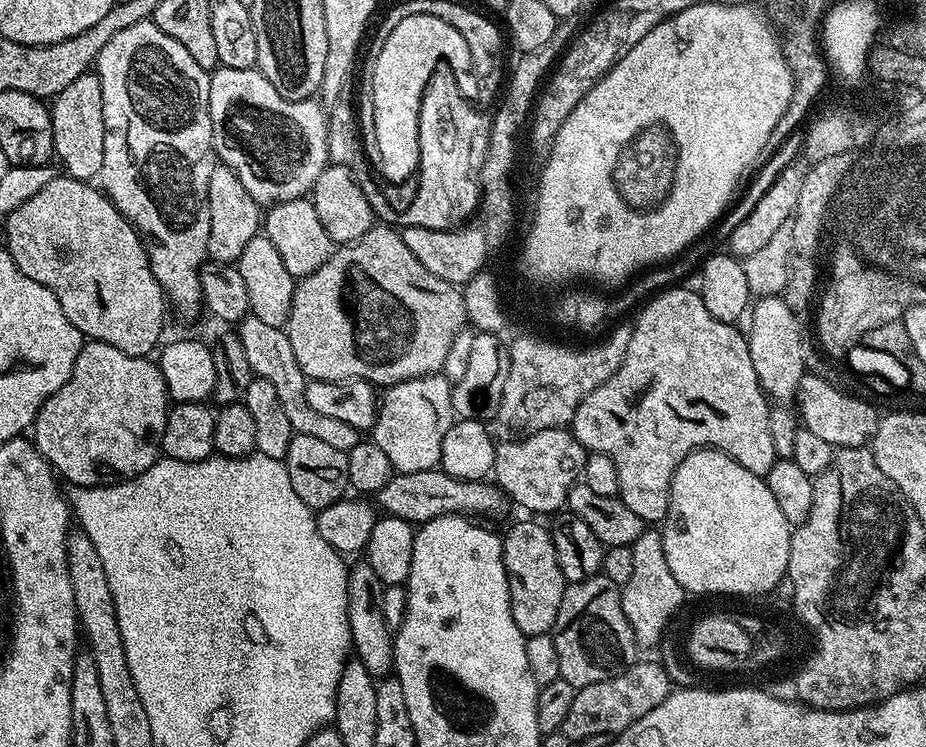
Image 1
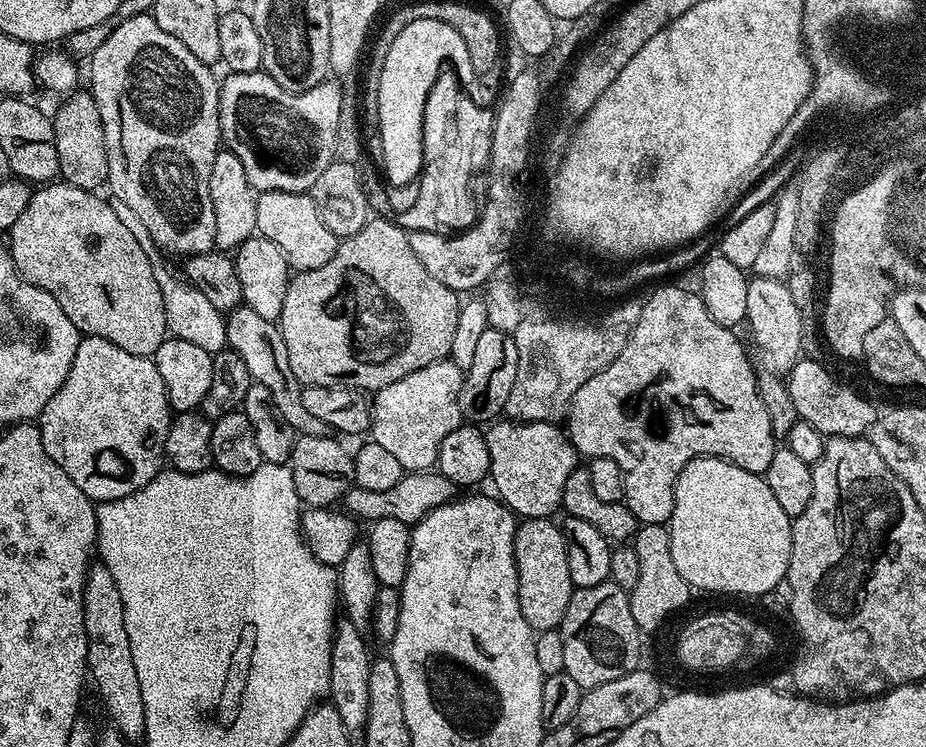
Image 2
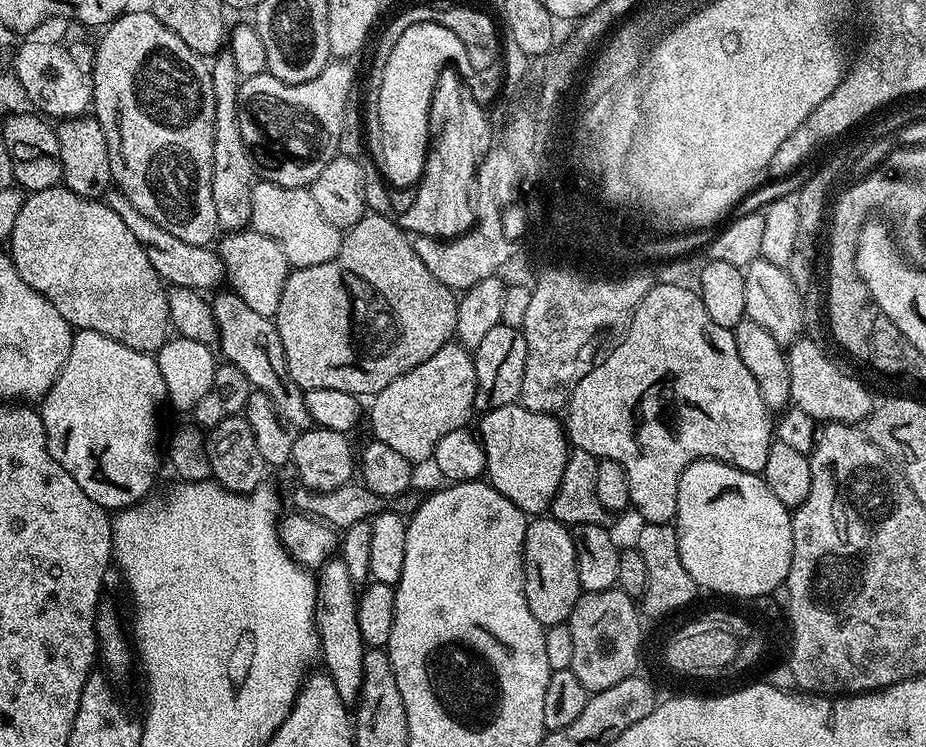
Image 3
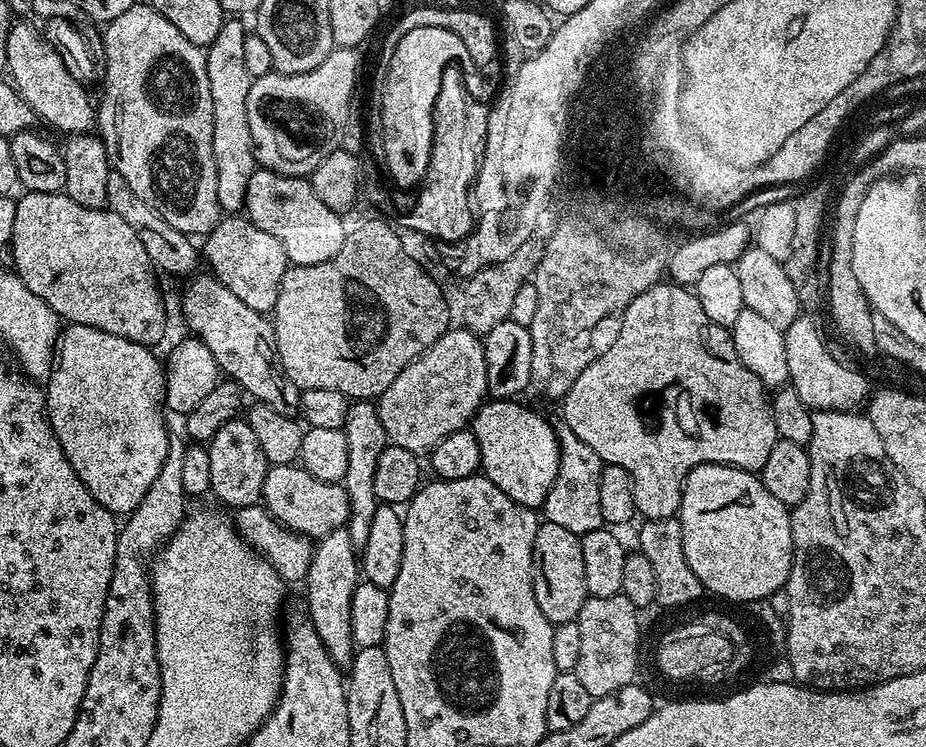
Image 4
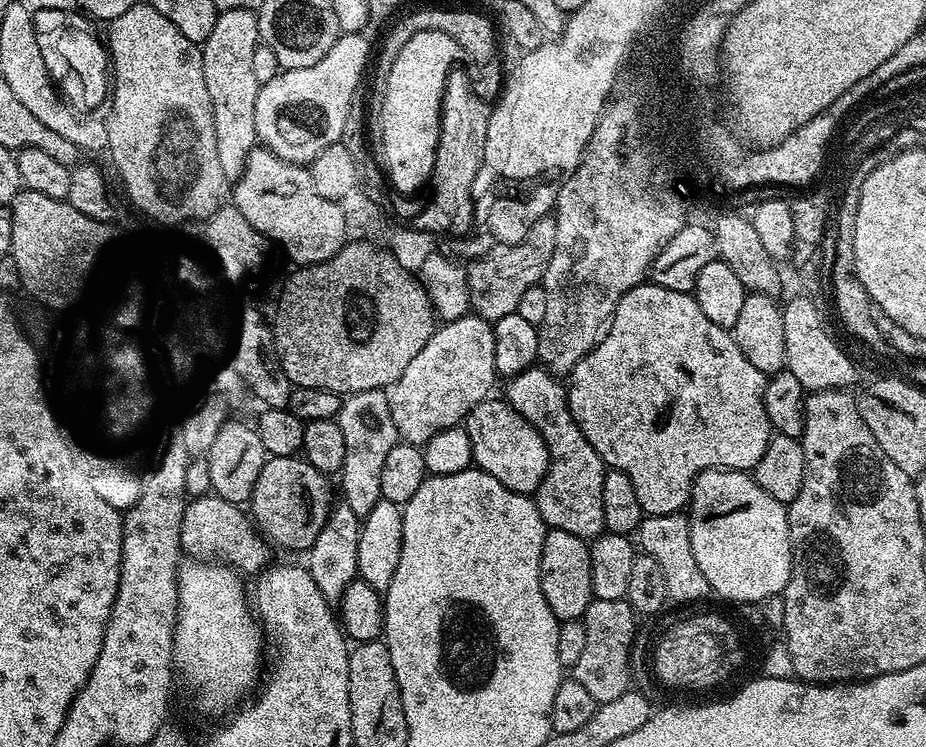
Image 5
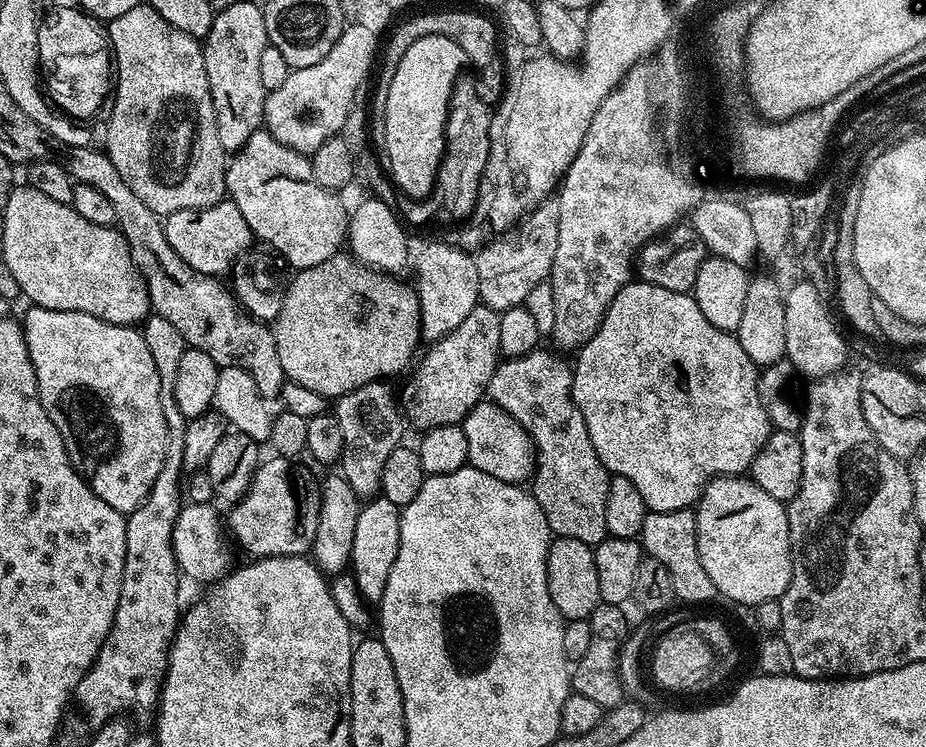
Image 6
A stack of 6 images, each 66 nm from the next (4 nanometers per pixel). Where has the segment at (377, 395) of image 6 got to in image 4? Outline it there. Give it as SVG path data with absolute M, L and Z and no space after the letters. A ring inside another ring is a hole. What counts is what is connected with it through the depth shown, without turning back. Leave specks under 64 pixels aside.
M358 400L349 403L348 417L343 427L346 434L346 474L343 478L344 489L350 498L352 512L348 515L347 530L350 542L354 542L357 550L363 550L370 539L370 522L374 522L374 510L378 503L374 494L374 469L378 466L378 454L388 445L388 435L382 426L382 418L378 414L376 404L371 400Z

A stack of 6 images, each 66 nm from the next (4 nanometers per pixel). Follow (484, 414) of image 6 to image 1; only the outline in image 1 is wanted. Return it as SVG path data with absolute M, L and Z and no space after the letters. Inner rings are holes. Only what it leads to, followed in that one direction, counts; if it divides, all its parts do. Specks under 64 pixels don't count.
M547 428L521 435L516 440L497 443L496 461L492 467L495 483L509 501L512 500L520 508L525 508L525 513L552 512L556 514L567 505L570 490L581 479L584 471L584 458L586 449L573 437L568 428Z

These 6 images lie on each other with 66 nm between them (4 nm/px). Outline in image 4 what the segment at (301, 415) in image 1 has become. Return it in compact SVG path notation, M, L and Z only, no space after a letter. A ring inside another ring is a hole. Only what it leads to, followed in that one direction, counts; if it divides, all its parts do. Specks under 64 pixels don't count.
M193 275L187 281L189 284L185 286L184 293L180 296L180 312L184 315L189 330L192 331L189 333L206 345L210 354L214 354L214 362L218 362L221 373L227 379L233 380L253 401L278 410L278 414L293 415L299 409L302 390L294 382L290 382L290 378L282 370L282 362L276 349L276 332L272 328L271 319L265 313L250 310L246 302L241 302L232 291L226 290L226 286L218 283L215 276L198 275Z

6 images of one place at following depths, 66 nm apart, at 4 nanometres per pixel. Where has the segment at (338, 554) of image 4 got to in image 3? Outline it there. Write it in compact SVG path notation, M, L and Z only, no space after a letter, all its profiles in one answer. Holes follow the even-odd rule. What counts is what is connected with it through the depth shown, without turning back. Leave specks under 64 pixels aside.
M341 558L327 560L316 576L316 633L320 635L319 659L324 660L323 671L331 676L338 698L349 706L355 705L362 690L362 658L365 646L362 630L358 630L358 585L346 571L346 562Z

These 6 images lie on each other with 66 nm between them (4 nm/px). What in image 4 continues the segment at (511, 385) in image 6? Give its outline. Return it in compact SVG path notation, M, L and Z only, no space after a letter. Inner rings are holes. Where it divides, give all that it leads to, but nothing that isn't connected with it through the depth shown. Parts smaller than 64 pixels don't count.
M563 426L556 428L556 437L560 439L560 461L558 474L554 478L554 486L550 486L550 494L546 494L542 516L544 520L554 522L554 526L563 526L570 534L581 537L590 530L605 527L602 518L602 505L598 498L598 478L602 478L604 461L574 434L574 430Z

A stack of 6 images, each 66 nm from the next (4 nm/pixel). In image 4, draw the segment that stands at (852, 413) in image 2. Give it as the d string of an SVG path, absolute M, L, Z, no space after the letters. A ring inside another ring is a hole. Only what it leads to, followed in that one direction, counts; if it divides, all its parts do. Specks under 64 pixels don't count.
M803 314L790 327L783 329L786 366L790 366L790 387L798 390L798 398L802 398L808 408L817 412L850 412L859 409L869 397L864 392L864 380L838 365L831 347L827 343L824 345L824 336L820 331L821 325Z

